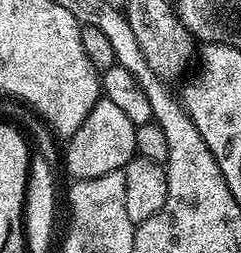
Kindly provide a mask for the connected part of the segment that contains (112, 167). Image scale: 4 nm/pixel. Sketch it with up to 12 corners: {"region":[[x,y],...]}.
{"region":[[98,99],[66,142],[72,178],[103,177],[137,155],[137,124]]}

